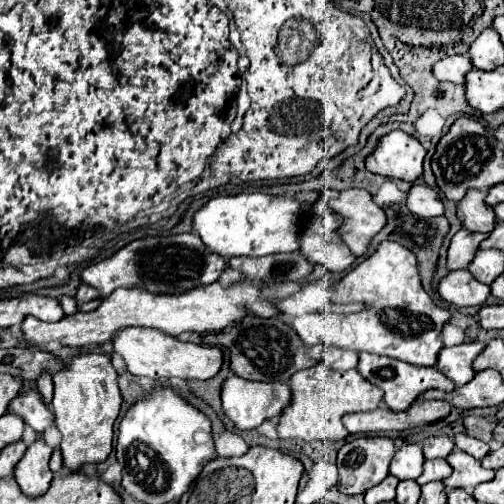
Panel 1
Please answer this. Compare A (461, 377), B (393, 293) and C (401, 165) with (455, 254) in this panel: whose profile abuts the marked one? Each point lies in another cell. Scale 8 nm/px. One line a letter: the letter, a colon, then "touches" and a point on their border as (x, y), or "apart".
A: apart
B: apart
C: apart

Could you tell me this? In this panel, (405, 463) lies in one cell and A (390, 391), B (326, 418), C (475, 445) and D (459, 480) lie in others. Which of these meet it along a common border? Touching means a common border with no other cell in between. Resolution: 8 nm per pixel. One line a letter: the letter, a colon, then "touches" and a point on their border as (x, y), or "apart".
A: apart
B: apart
C: apart
D: apart

